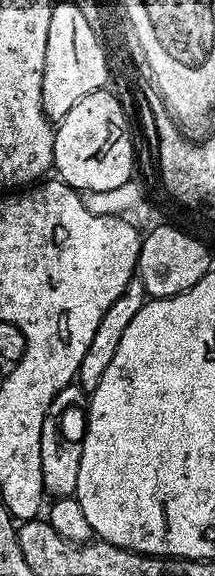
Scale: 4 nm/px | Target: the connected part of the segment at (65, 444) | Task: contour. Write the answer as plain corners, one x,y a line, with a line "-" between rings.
79,383
62,387
58,395
54,395
54,403
50,403
50,411
46,411
46,419
42,423
42,483
45,494
49,498
71,497
78,487
78,467
82,463
82,447
88,426
88,415
85,409
86,394

